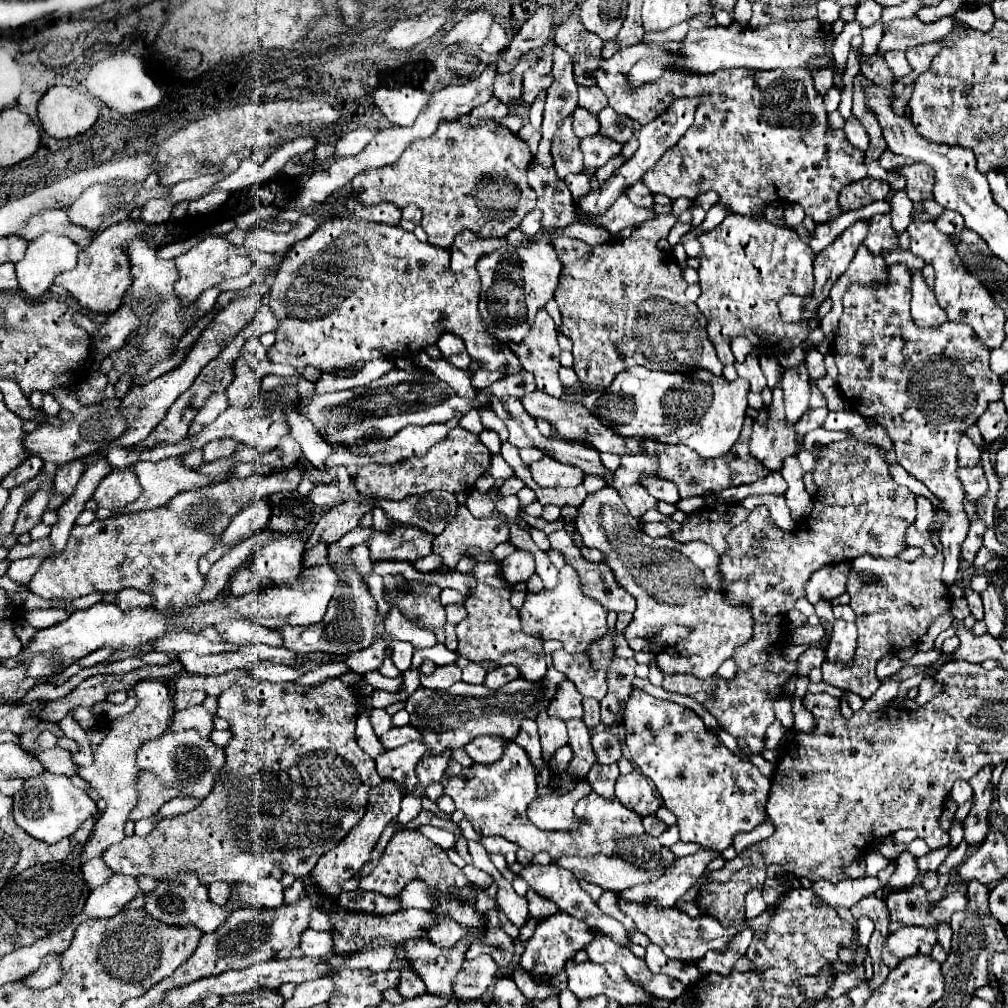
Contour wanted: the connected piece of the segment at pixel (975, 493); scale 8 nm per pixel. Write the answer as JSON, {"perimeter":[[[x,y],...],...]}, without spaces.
{"perimeter":[[[982,465],[958,469],[958,479],[964,487],[964,495],[966,495],[968,501],[976,501],[988,491],[988,483],[986,483],[986,477],[984,477]]]}

